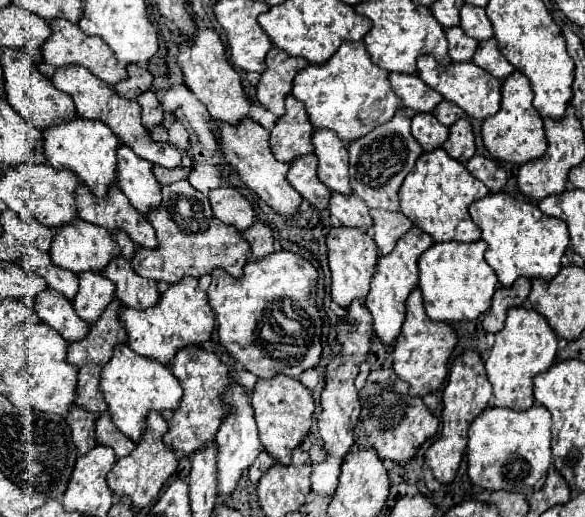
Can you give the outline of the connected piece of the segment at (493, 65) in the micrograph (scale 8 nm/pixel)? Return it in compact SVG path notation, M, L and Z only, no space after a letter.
M487 40L487 42L479 42L479 48L473 56L473 62L483 68L485 72L489 72L491 76L505 80L515 68L503 58L503 54L499 54L497 42L495 40Z

